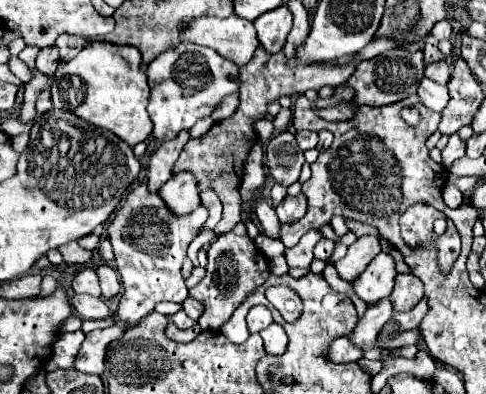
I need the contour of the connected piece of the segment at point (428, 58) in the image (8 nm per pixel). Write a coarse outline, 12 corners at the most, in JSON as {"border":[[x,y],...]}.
{"border":[[432,35],[426,37],[424,63],[442,61],[438,41]]}

